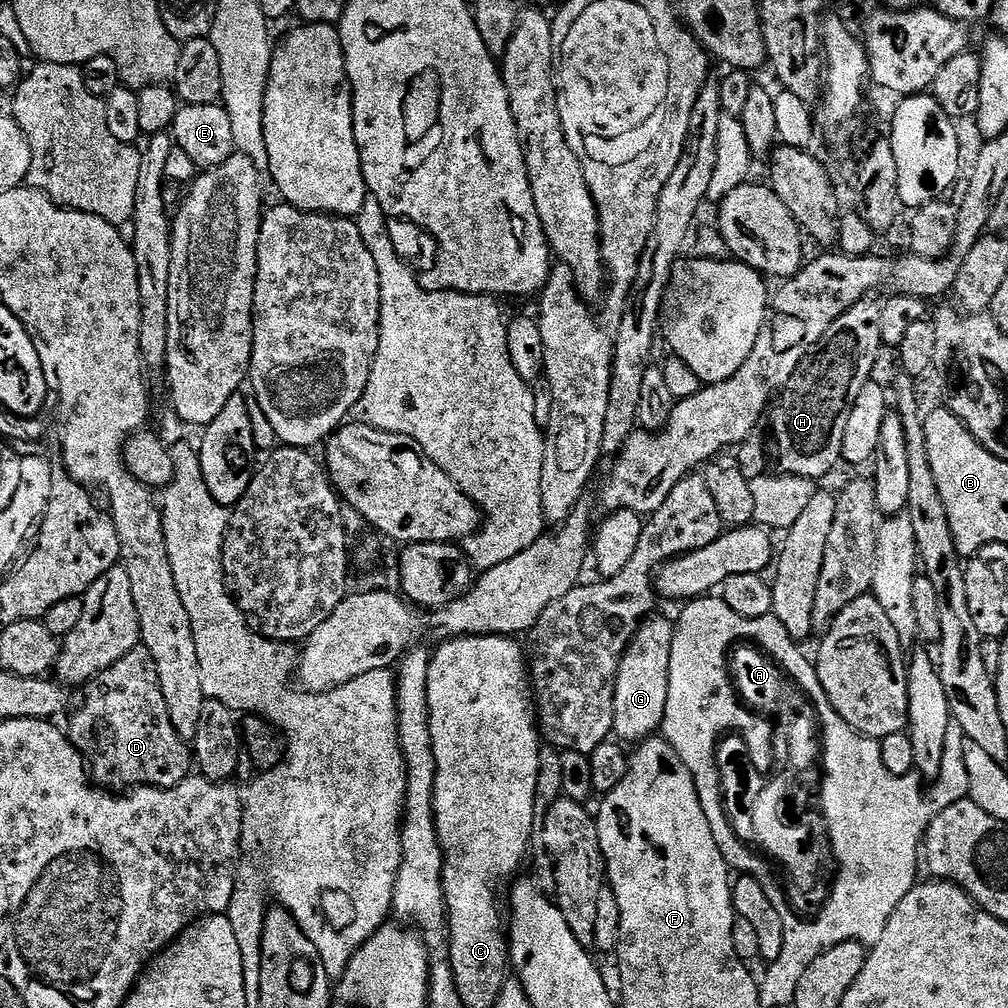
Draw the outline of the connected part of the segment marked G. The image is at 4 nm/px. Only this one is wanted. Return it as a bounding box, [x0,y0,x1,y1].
[612,615,676,746]

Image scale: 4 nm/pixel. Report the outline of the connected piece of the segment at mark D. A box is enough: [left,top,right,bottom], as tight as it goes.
[70,646,194,789]

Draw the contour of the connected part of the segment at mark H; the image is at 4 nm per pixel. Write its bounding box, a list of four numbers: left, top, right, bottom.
[770,298,882,482]

